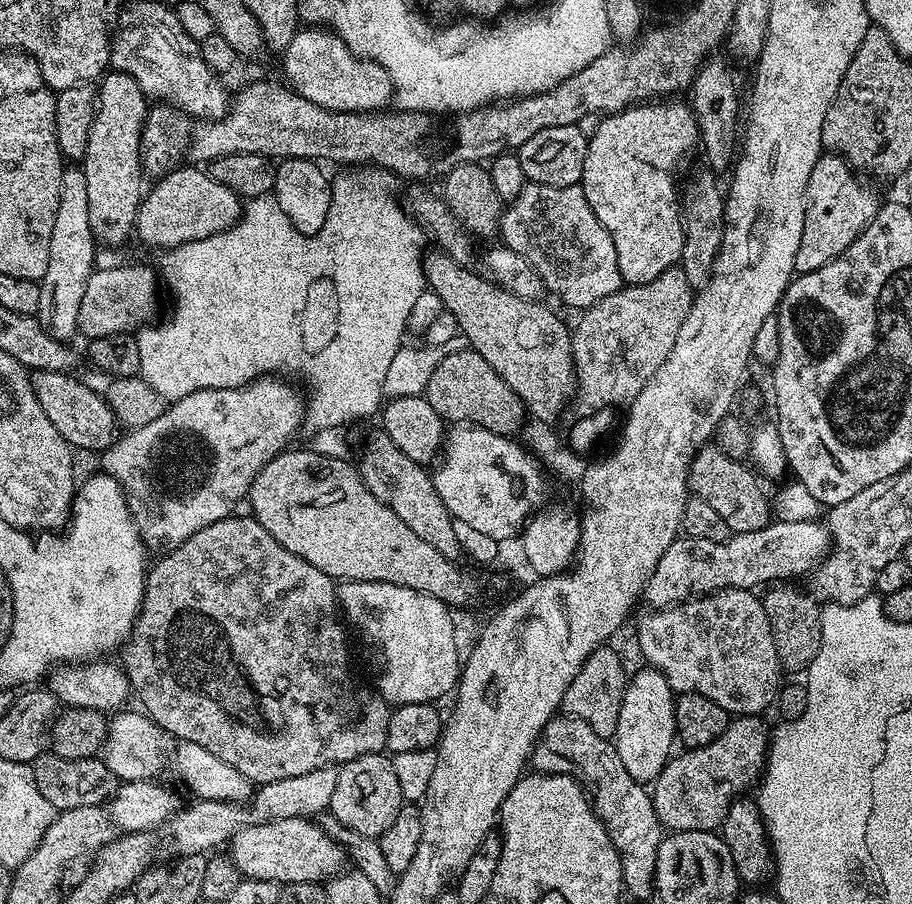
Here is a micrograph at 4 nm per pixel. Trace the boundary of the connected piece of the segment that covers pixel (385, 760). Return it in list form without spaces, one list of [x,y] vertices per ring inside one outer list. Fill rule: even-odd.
[[[371,752],[348,761],[337,771],[330,814],[352,832],[378,838],[390,830],[394,818],[398,818],[398,810],[405,803],[402,786],[398,786],[398,774],[394,774],[391,759],[387,755]]]

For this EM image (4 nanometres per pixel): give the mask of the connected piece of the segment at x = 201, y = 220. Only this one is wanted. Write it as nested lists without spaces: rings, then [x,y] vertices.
[[[200,166],[173,167],[163,173],[156,185],[145,191],[136,215],[135,239],[140,239],[148,248],[167,250],[186,242],[198,242],[231,228],[242,215],[242,200],[234,190],[214,182]]]

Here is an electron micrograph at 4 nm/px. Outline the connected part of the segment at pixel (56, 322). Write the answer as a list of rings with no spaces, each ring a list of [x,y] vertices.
[[[68,166],[60,176],[60,201],[54,218],[54,230],[50,234],[50,254],[46,274],[40,285],[40,311],[38,319],[54,338],[68,342],[77,335],[78,306],[82,306],[82,294],[86,294],[86,282],[93,274],[98,245],[90,230],[89,207],[86,206],[86,178],[83,167]]]

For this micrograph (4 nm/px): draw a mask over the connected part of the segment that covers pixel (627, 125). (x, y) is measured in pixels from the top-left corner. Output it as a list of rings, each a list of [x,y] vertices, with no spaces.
[[[668,98],[663,102],[645,102],[637,104],[633,107],[614,112],[603,117],[604,120],[596,128],[596,133],[591,133],[588,141],[588,153],[586,154],[586,166],[584,167],[584,178],[582,187],[586,194],[586,202],[590,206],[590,210],[594,210],[594,214],[598,218],[598,222],[602,222],[602,226],[606,226],[606,230],[610,234],[610,238],[614,238],[614,250],[618,254],[618,270],[620,271],[620,279],[625,285],[629,284],[645,284],[654,278],[658,278],[658,274],[662,274],[667,268],[674,268],[679,265],[680,255],[682,254],[682,242],[684,241],[684,221],[682,219],[682,204],[678,199],[678,184],[676,188],[676,171],[680,168],[680,163],[698,148],[698,133],[696,131],[696,119],[692,116],[691,107],[687,103],[684,104],[680,98]]]

